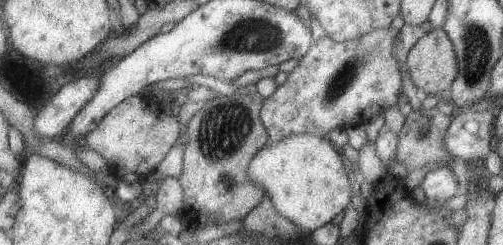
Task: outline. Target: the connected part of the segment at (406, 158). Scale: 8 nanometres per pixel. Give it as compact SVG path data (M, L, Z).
M437 106L431 109L412 110L398 132L398 150L393 164L386 166L387 170L399 162L407 165L410 170L420 168L428 164L430 168L449 167L447 162L453 157L444 147L446 128L452 123L452 117L443 114Z

